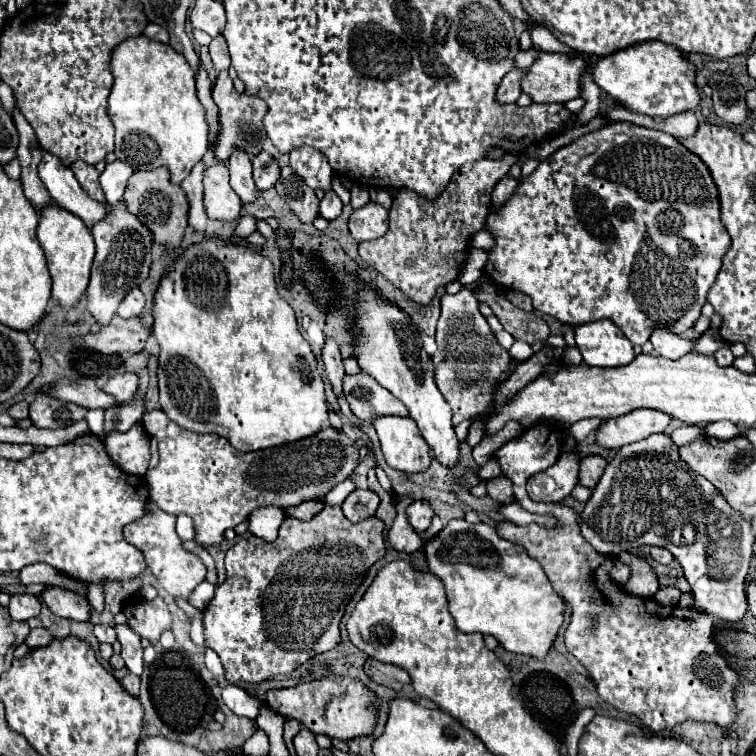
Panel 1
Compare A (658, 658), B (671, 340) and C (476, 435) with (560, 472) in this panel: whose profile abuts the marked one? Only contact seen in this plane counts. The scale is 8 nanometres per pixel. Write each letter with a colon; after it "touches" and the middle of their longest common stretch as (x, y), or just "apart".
A: touches (542, 502)
B: apart
C: apart

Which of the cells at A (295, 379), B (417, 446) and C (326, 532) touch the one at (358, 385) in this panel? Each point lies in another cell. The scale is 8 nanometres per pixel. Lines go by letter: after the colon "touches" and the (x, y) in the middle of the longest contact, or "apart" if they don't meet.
A: apart
B: touches (390, 415)
C: apart

